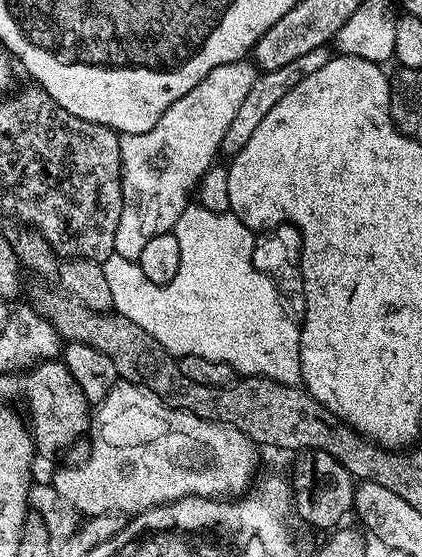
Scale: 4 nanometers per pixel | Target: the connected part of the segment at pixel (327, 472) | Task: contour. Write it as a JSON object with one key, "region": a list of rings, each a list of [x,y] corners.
{"region":[[[311,448],[297,453],[292,475],[292,508],[306,524],[314,528],[334,530],[343,523],[347,515],[351,515],[354,507],[354,489],[356,481],[332,454],[324,454],[324,450]]]}

